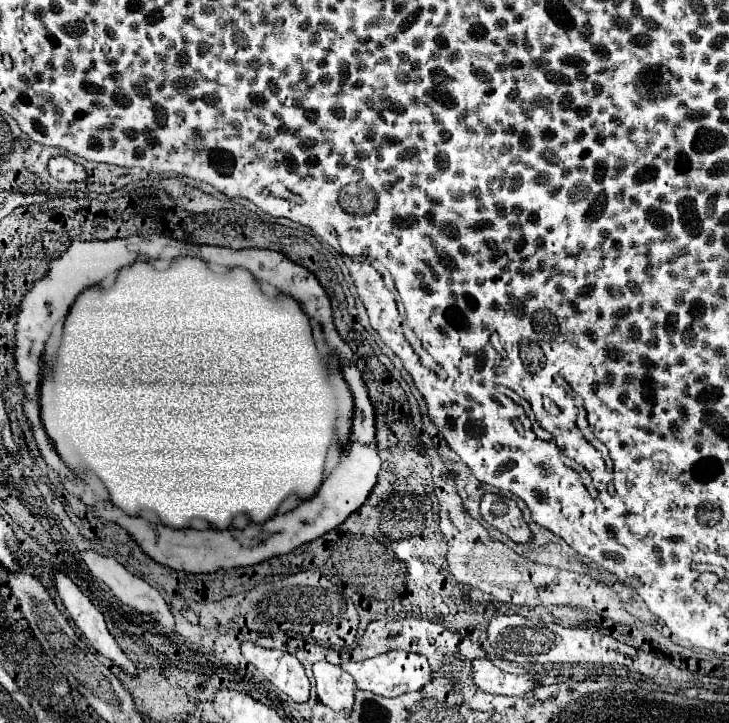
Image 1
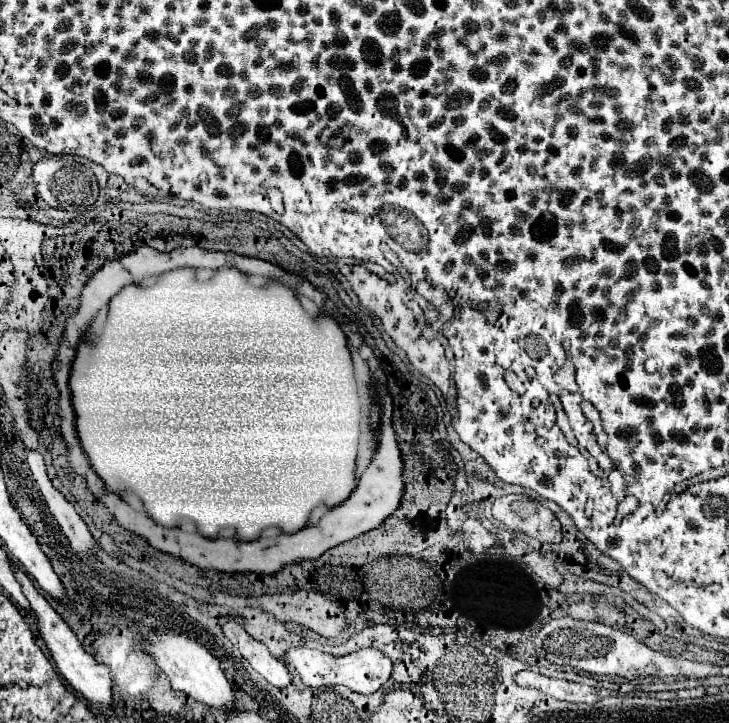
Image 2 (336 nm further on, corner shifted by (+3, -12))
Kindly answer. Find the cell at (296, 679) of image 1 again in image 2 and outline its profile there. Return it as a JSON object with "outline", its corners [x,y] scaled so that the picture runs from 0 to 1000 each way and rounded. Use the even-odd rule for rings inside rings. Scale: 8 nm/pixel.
{"outline":[[[310,860],[305,866],[305,874],[310,882],[329,899],[329,905],[343,916],[343,921],[373,949],[390,954],[401,943],[401,932],[395,929],[392,918],[379,913],[365,893],[359,893],[354,885],[348,885],[326,860]]]}

